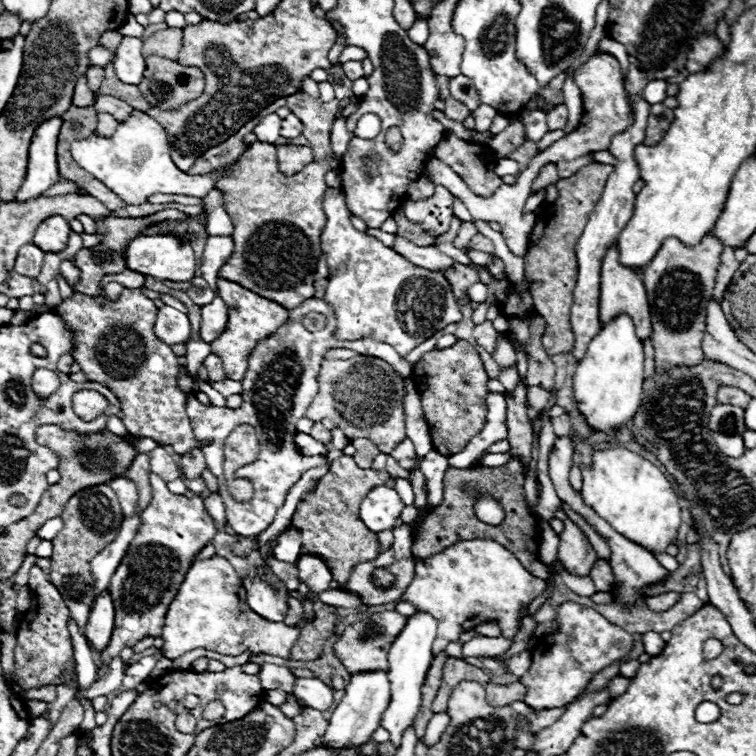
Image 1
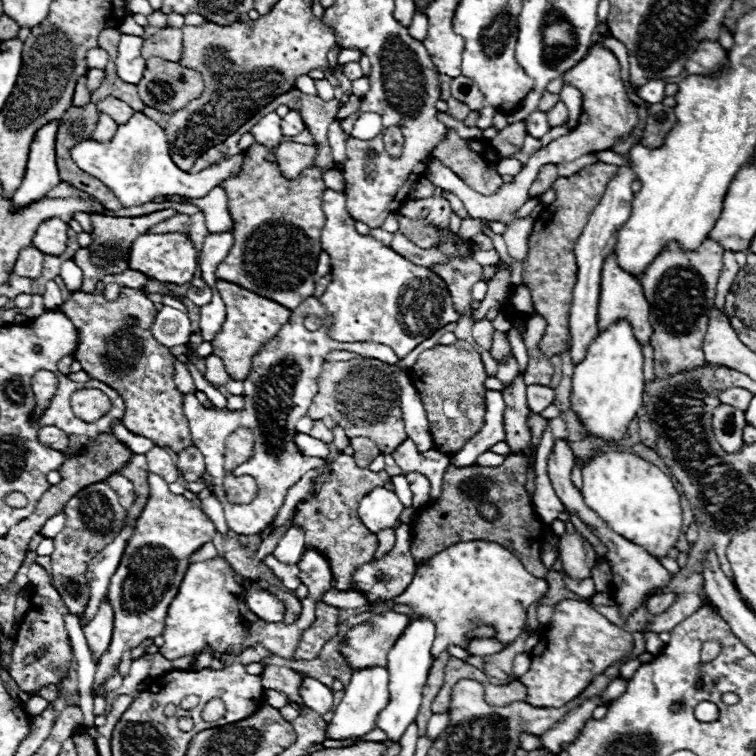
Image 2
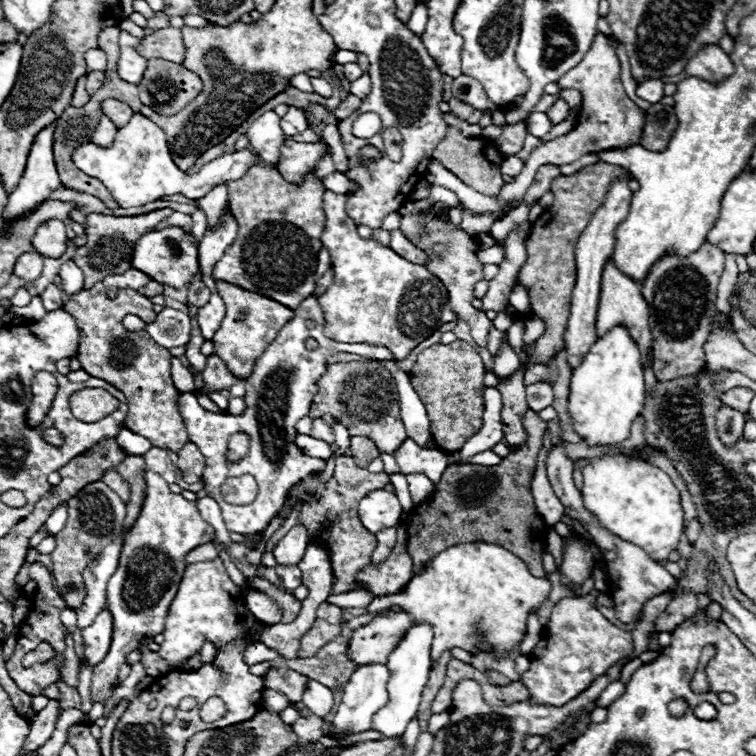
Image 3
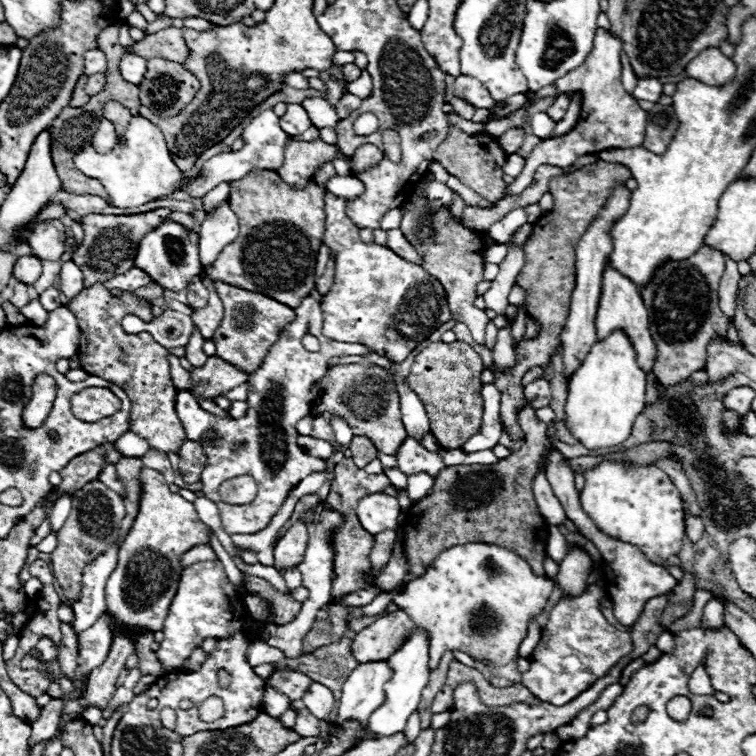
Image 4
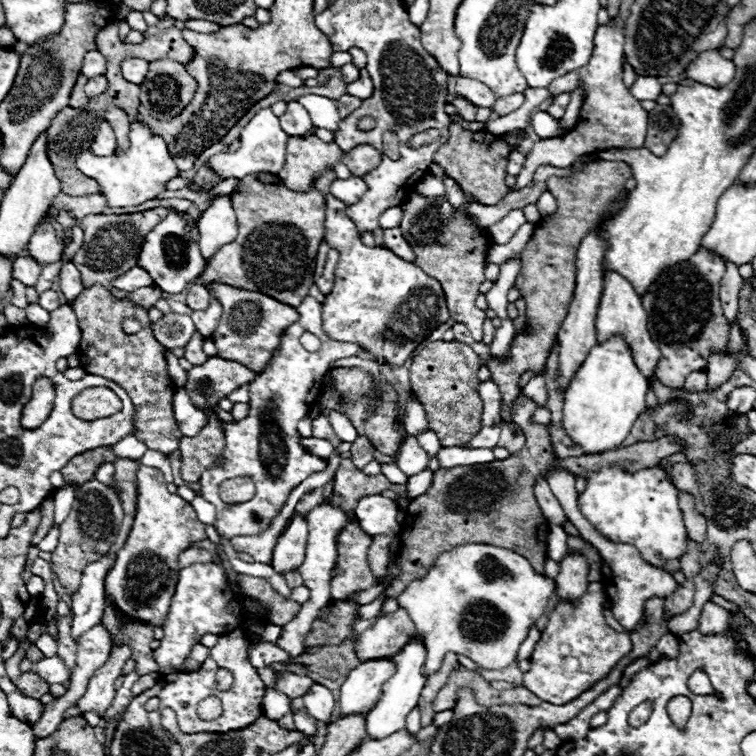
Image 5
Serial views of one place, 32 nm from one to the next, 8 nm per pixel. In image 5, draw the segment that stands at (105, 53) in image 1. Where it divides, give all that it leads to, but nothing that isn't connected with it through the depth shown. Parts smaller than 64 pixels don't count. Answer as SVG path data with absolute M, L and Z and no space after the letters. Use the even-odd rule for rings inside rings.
M98 50L88 52L84 56L84 64L82 64L82 72L80 74L86 76L86 78L94 78L94 76L104 74L104 72L106 72L106 60L104 60L104 56Z

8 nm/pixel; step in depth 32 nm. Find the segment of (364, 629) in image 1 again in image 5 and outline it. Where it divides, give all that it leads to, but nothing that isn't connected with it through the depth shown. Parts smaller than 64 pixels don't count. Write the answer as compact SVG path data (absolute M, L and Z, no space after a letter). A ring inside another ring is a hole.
M400 608L398 612L392 612L390 616L380 616L374 622L374 626L364 630L356 638L356 644L354 644L356 656L360 658L360 662L388 658L396 654L398 648L408 644L414 632L416 632L414 622L410 620L404 608Z

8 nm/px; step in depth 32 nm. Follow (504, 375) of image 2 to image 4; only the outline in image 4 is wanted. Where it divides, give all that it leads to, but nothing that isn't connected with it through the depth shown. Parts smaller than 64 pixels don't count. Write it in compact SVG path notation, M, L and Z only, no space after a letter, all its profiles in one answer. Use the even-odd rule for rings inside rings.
M510 326L498 330L498 344L496 344L496 348L494 348L492 354L494 354L494 362L496 362L498 370L516 366L514 346L512 346L512 338L510 338Z

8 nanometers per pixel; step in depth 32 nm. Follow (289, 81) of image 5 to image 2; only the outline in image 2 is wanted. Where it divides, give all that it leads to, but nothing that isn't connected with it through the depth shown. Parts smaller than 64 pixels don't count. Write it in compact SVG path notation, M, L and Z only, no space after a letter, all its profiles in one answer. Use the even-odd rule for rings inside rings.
M308 75L299 76L296 79L295 87L304 93L317 95L317 90L314 81Z

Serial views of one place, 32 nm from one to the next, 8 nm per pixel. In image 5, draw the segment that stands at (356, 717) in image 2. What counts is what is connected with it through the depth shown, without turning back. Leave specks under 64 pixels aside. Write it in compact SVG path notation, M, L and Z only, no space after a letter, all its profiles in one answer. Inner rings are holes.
M368 660L354 668L340 690L340 718L348 714L368 714L382 694L382 684L394 674L394 664L384 660Z

